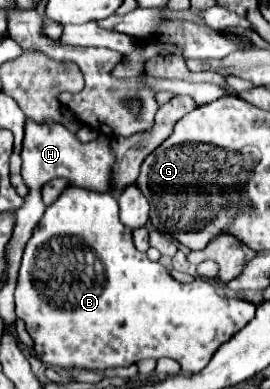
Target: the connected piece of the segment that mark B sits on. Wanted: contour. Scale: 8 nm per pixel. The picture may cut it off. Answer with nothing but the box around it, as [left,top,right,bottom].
[16,187,254,373]

